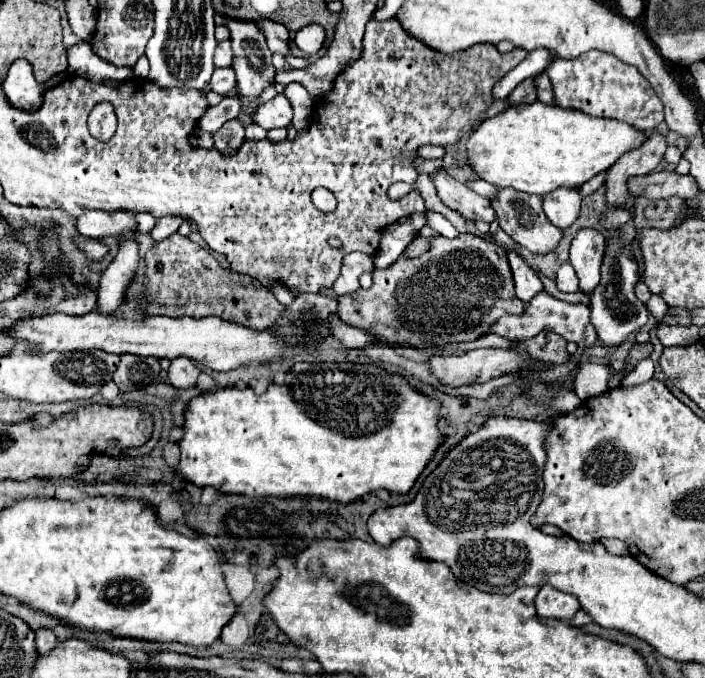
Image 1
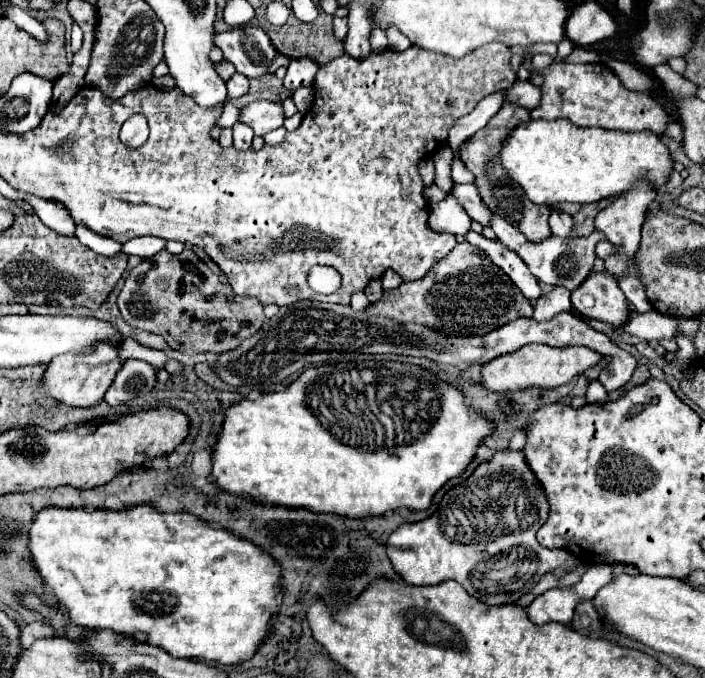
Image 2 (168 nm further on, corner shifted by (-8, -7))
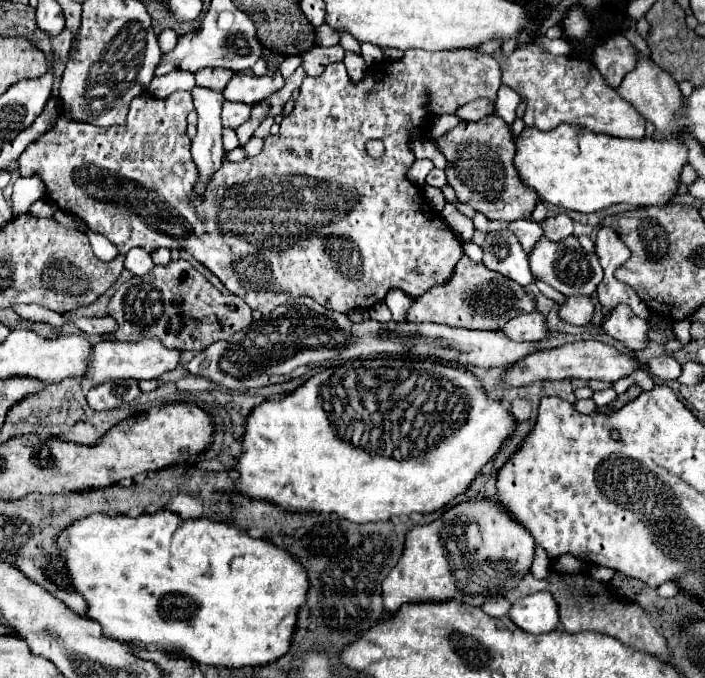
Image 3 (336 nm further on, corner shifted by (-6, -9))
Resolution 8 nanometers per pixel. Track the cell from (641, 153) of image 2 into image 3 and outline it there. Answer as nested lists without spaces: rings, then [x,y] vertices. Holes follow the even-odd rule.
[[[560,124],[550,132],[526,128],[516,140],[514,164],[526,186],[544,202],[590,214],[612,204],[666,204],[678,192],[680,172],[688,164],[688,148],[676,138],[624,140],[594,134],[578,124]]]

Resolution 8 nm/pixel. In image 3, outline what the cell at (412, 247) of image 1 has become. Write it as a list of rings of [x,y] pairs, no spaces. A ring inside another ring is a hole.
[[[406,50],[404,58],[396,62],[386,62],[380,68],[370,68],[368,76],[354,84],[342,62],[334,62],[326,66],[326,70],[320,76],[306,76],[302,86],[300,86],[300,98],[296,100],[294,110],[282,120],[280,132],[276,136],[266,136],[264,138],[264,148],[258,156],[254,158],[244,158],[242,162],[222,162],[222,168],[214,174],[210,180],[210,190],[202,196],[202,202],[198,204],[198,196],[194,194],[194,178],[198,178],[198,170],[194,170],[194,162],[190,156],[190,138],[186,136],[186,116],[192,110],[192,94],[178,90],[170,94],[166,100],[158,100],[154,96],[140,94],[138,98],[132,100],[130,112],[126,116],[126,124],[122,126],[110,126],[110,128],[100,128],[100,126],[90,126],[90,124],[80,124],[80,122],[66,122],[64,118],[58,118],[56,124],[42,134],[38,140],[34,140],[24,154],[20,156],[20,174],[30,176],[30,174],[40,174],[44,184],[46,184],[46,196],[50,202],[54,202],[60,210],[66,210],[74,214],[76,218],[84,220],[86,226],[92,230],[100,232],[106,236],[116,248],[118,254],[126,254],[130,248],[144,248],[146,252],[154,252],[158,248],[168,248],[168,250],[186,250],[192,254],[200,264],[204,264],[228,290],[230,294],[240,296],[252,310],[258,310],[262,316],[270,314],[276,306],[288,302],[290,298],[298,296],[308,296],[316,300],[320,306],[348,314],[354,308],[372,308],[376,302],[384,302],[388,290],[402,290],[410,298],[420,298],[424,292],[428,292],[434,286],[446,284],[456,268],[456,262],[462,258],[462,242],[454,236],[450,226],[436,214],[426,198],[422,196],[422,190],[408,182],[406,170],[408,166],[416,160],[412,156],[412,150],[408,146],[410,136],[422,136],[422,132],[428,128],[428,114],[430,122],[432,116],[442,116],[442,114],[452,114],[458,106],[472,102],[476,98],[488,98],[496,100],[496,92],[500,88],[500,66],[494,62],[490,54],[476,56],[472,50],[456,50],[456,52],[428,52],[428,50]],[[368,140],[382,140],[386,144],[386,152],[380,158],[372,158],[366,152]]]

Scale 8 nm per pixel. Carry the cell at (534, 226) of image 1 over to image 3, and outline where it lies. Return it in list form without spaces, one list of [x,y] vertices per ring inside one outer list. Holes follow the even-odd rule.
[[[492,114],[488,118],[476,120],[476,122],[460,122],[456,128],[446,132],[442,138],[438,138],[438,150],[444,154],[448,166],[446,166],[446,180],[454,188],[456,198],[462,204],[472,206],[474,210],[482,212],[486,218],[492,220],[528,220],[528,214],[536,206],[538,196],[520,180],[520,174],[514,166],[514,138],[510,132],[510,126],[500,120],[500,116]]]

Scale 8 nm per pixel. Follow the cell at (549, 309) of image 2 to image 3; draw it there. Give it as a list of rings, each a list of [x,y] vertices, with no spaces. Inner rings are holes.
[[[540,312],[520,314],[518,318],[506,322],[506,326],[502,326],[500,332],[514,342],[536,342],[546,336],[546,320]]]

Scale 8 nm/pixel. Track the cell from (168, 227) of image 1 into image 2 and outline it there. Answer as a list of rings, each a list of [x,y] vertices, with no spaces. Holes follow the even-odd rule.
[[[134,238],[132,242],[126,242],[122,246],[122,252],[126,254],[136,254],[136,256],[142,256],[142,258],[150,258],[154,254],[158,254],[160,250],[164,250],[166,242],[162,238]]]

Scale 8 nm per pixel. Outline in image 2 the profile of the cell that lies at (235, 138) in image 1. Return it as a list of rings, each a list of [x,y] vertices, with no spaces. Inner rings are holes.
[[[236,122],[232,126],[232,132],[234,132],[234,148],[236,150],[250,150],[252,138],[254,138],[254,130],[248,124]]]

